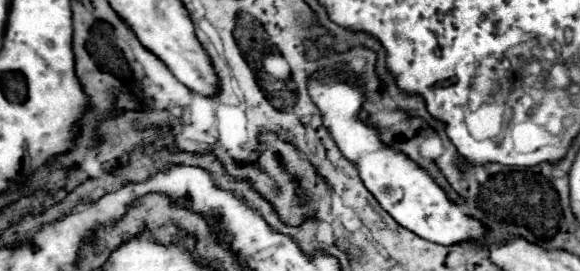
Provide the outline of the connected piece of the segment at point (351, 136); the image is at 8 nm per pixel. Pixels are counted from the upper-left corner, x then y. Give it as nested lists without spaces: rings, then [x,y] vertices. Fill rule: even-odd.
[[[310,79],[308,91],[312,95],[312,101],[322,111],[324,125],[344,153],[344,157],[358,165],[366,189],[376,197],[382,209],[390,213],[402,227],[440,245],[452,245],[462,239],[484,239],[484,227],[476,219],[466,217],[424,169],[412,163],[406,155],[394,151],[388,145],[382,145],[378,131],[358,119],[364,101],[364,95],[358,87],[340,81],[322,83],[320,79]]]

